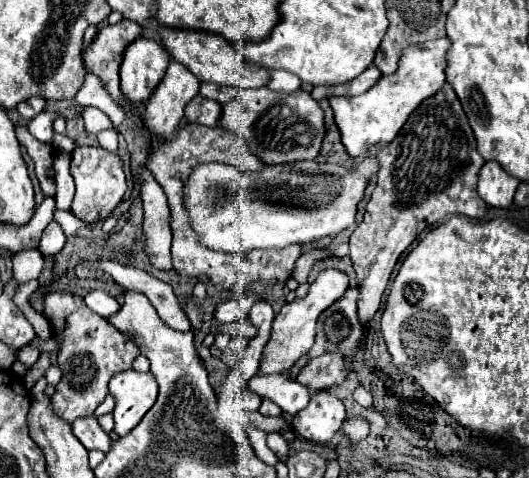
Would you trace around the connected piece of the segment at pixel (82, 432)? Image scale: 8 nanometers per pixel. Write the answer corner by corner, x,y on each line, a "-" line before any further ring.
91,415
91,417
83,417
79,421
75,421
71,425
71,431
73,435
85,445
85,449
97,449
97,451
103,451
107,453
111,449
111,439
109,435
101,429
101,425
97,423
97,419

